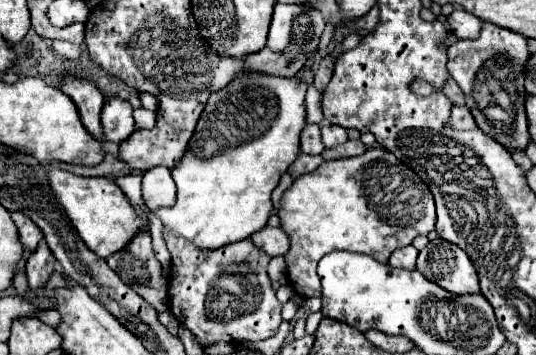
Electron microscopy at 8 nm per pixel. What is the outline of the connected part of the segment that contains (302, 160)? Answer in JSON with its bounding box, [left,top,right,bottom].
[289,152,323,178]

